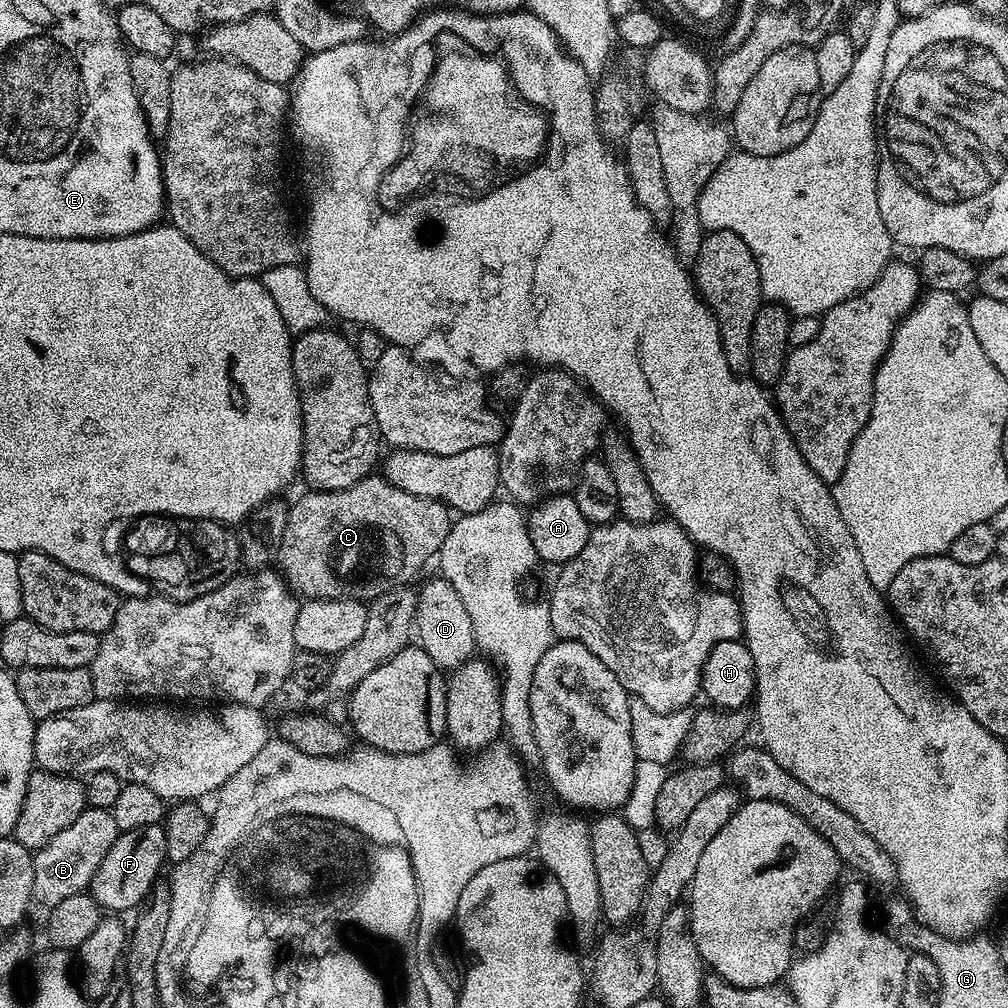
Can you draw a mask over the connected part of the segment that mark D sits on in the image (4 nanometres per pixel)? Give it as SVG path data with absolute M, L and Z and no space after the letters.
M436 574L433 580L425 582L418 588L416 597L416 623L419 647L430 654L430 658L441 670L455 670L467 660L473 659L478 645L474 626L470 626L470 614L466 614L466 606L462 606L462 598L458 598L458 590L450 586L443 575Z

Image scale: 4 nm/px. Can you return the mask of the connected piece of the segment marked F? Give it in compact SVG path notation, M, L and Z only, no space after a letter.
M151 824L150 826L142 826L138 830L121 832L117 836L114 846L110 846L110 850L106 850L106 858L102 858L102 866L98 866L98 870L94 874L90 885L90 895L104 910L116 910L112 908L139 909L149 899L149 893L161 875L159 874L160 867L166 864L166 854L166 834L160 824Z

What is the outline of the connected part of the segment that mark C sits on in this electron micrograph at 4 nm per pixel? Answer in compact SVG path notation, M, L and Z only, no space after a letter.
M380 474L364 476L354 486L337 492L308 490L305 493L297 498L296 505L289 507L286 534L282 534L278 549L278 568L293 593L309 600L375 598L393 586L407 585L412 582L408 580L419 574L420 567L439 553L454 523L447 504L398 490Z

